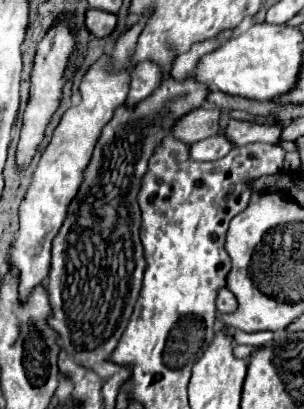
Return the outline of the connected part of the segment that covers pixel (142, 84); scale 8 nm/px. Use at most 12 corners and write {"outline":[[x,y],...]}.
{"outline":[[156,62],[134,66],[128,108],[160,88],[164,72]]}

